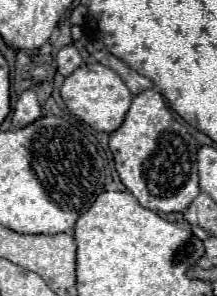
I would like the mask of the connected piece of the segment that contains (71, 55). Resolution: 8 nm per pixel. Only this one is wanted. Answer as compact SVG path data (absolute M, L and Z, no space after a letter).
M69 44L69 46L65 46L65 48L61 48L61 50L57 52L55 62L57 62L59 72L61 72L63 76L69 76L77 66L81 66L81 56L79 56L77 48Z

